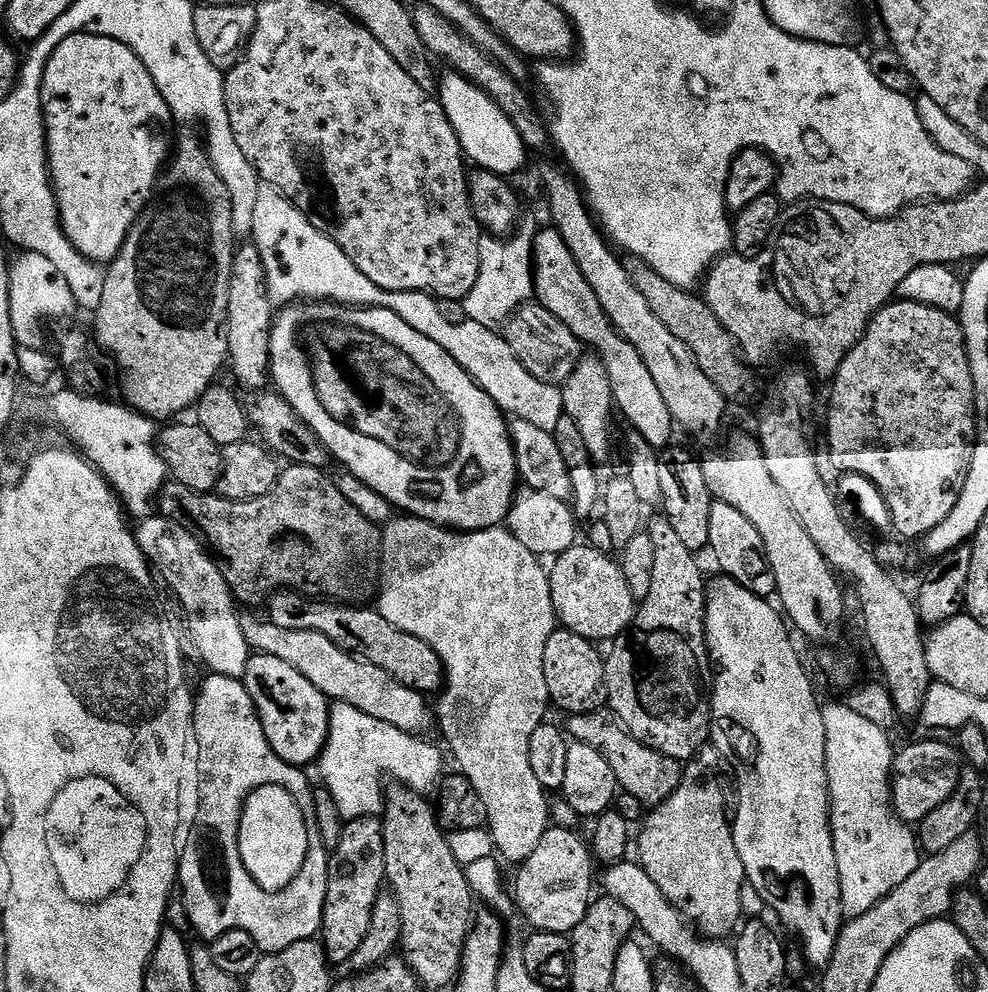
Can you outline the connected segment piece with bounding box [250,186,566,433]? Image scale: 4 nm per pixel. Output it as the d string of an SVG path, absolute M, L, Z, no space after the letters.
M264 186L260 189L255 203L250 240L260 252L262 266L266 270L268 296L272 299L273 305L287 306L297 302L331 302L394 310L394 314L398 314L398 318L402 318L402 322L406 322L406 326L414 326L414 330L418 330L418 334L426 334L426 338L430 338L430 342L438 342L438 346L442 346L442 350L446 350L450 354L450 358L454 358L454 362L458 362L458 366L462 366L462 370L466 370L466 374L470 374L474 383L498 405L501 413L517 420L530 422L534 426L538 426L538 430L546 430L550 433L555 433L558 422L566 415L561 389L555 384L547 384L534 378L534 374L530 374L530 370L526 370L526 366L522 366L522 362L518 362L514 350L510 350L510 346L497 329L478 326L478 322L467 318L461 319L461 324L455 324L454 321L448 320L447 314L440 309L443 307L433 297L421 292L391 292L382 290L382 286L374 286L374 282L370 282L370 278L366 278L366 274L362 274L362 270L358 270L358 266L354 266L354 262L350 262L350 258L346 258L342 246L338 246L330 237L322 234L322 230L318 230L312 225L281 192L277 192L274 188Z

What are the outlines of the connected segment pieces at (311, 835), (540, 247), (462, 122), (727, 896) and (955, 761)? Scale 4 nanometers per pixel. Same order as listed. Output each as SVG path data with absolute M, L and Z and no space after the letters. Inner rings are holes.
M215 674L207 678L209 680L195 697L192 709L198 749L194 772L195 775L200 775L200 809L196 812L196 825L188 836L188 845L185 848L183 846L178 856L178 888L184 893L192 932L204 939L201 941L214 941L230 930L246 930L246 934L250 934L250 938L258 942L261 953L281 952L286 950L286 946L294 946L294 942L313 939L324 926L330 853L322 846L318 822L314 818L314 788L313 785L308 785L301 769L282 762L282 758L274 754L270 742L266 742L262 722L244 681ZM241 814L248 815L248 820L244 823L248 827L248 836L308 836L308 864L299 880L278 896L265 896L248 879L248 870L243 865L239 850Z
M551 226L545 228L537 231L533 237L533 293L537 303L550 310L581 345L592 347L589 349L598 355L607 368L613 403L619 413L621 410L632 424L631 429L644 436L653 448L666 448L673 441L671 438L673 430L676 430L676 423L646 362L638 354L637 348L626 342L609 322L598 296L590 289L586 278L583 278L569 247L562 241L562 236Z
M454 71L438 84L438 99L444 107L446 118L450 118L450 126L454 126L454 134L458 134L458 142L462 146L465 157L476 163L477 169L493 172L495 176L512 178L512 175L530 159L530 153L524 147L518 130L514 130L514 122L502 114L502 110L491 100L481 88L474 86Z
M715 747L701 748L696 757L687 761L678 790L674 790L666 802L655 805L640 828L644 828L640 832L640 867L650 874L650 878L654 878L658 890L666 894L666 898L680 909L705 938L727 937L724 935L741 923L740 899L742 886L746 883L742 858L738 858L738 846L734 846L730 816L724 813L724 792L716 781L716 767L719 764L722 764L722 760Z
M920 740L917 744L908 744L902 750L900 748L895 753L891 776L891 807L895 815L909 826L919 825L926 814L930 814L930 810L938 810L938 806L942 806L942 802L946 802L950 794L954 794L954 790L960 785L960 764L962 765L960 752L951 743L943 744L940 740Z

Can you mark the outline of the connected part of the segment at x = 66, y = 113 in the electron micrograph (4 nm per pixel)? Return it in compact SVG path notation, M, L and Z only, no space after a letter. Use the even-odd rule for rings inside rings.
M75 32L66 42L56 44L51 49L52 57L44 67L44 85L42 86L42 106L44 107L44 137L48 140L48 171L52 178L52 190L56 193L56 204L60 208L60 224L64 228L66 238L70 238L72 246L87 258L97 262L111 262L120 253L120 248L132 229L133 222L140 217L149 200L156 191L156 182L162 175L162 169L170 156L170 140L168 144L168 127L174 124L171 110L158 90L154 78L142 66L138 54L130 50L122 42L105 36L95 36L85 32Z

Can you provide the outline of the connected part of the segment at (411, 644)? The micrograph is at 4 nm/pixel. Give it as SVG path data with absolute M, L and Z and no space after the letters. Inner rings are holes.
M281 590L273 592L268 597L266 619L269 624L282 626L282 630L312 630L318 634L324 634L326 638L330 638L330 642L334 642L334 646L346 650L351 656L358 656L361 660L386 670L386 674L390 674L398 682L402 682L402 686L412 688L421 694L439 693L443 689L445 681L442 658L438 658L438 654L434 654L434 650L430 650L430 646L426 646L426 642L390 626L390 622L386 622L386 618L382 618L382 614L375 607L368 607L372 606L349 606L343 602L325 602L320 598L309 598L303 592Z

